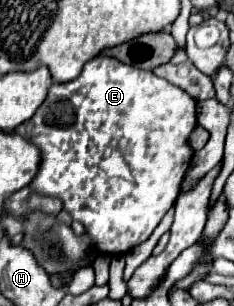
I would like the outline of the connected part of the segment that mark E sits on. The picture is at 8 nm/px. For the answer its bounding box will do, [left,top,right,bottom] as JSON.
[16,57,196,255]

